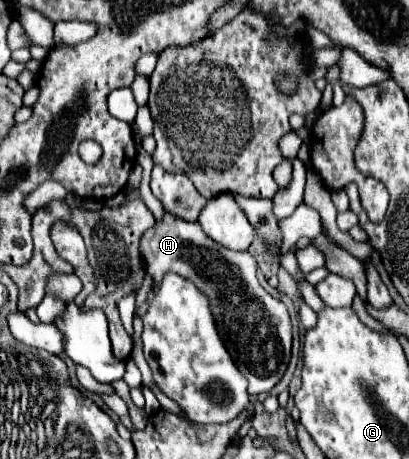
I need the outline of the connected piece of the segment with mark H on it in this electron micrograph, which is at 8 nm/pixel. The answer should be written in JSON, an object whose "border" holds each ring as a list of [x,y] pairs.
{"border":[[[163,212],[161,220],[157,220],[155,226],[149,228],[141,236],[141,256],[143,256],[145,270],[155,278],[153,290],[161,284],[163,274],[171,270],[171,272],[177,272],[183,278],[191,280],[205,296],[211,298],[211,310],[213,310],[215,320],[217,320],[217,330],[223,338],[229,354],[233,356],[237,368],[249,380],[247,392],[251,396],[259,396],[263,392],[269,392],[283,378],[287,364],[289,364],[289,358],[291,358],[289,312],[279,300],[275,300],[273,296],[269,296],[261,288],[261,284],[257,282],[257,262],[249,252],[233,252],[229,248],[223,248],[221,244],[217,244],[209,236],[205,236],[199,222],[185,222],[185,220],[181,220],[169,212]]]}

